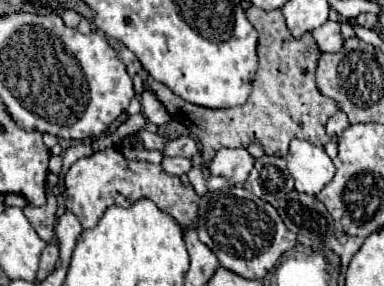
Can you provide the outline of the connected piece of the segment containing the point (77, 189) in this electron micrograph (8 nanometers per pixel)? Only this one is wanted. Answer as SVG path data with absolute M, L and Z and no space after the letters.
M106 148L78 160L70 166L64 182L66 210L70 210L80 220L82 228L94 228L110 206L118 204L122 208L128 208L140 198L150 198L160 210L170 212L184 232L196 226L200 196L196 194L194 186L182 184L178 176L166 174L160 164L152 164L146 160L128 160L120 148Z

